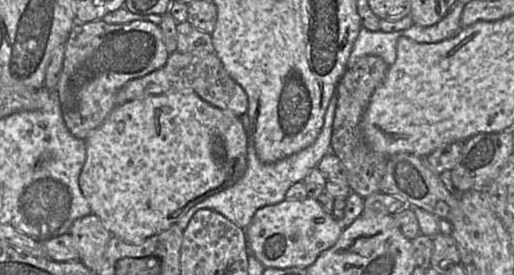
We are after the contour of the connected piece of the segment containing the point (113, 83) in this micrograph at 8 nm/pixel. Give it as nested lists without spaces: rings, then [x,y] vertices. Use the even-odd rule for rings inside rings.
[[[102,19],[77,23],[64,45],[63,65],[54,88],[72,135],[86,140],[117,107],[118,90],[130,80],[162,67],[169,56],[158,24],[143,20],[111,24]]]

